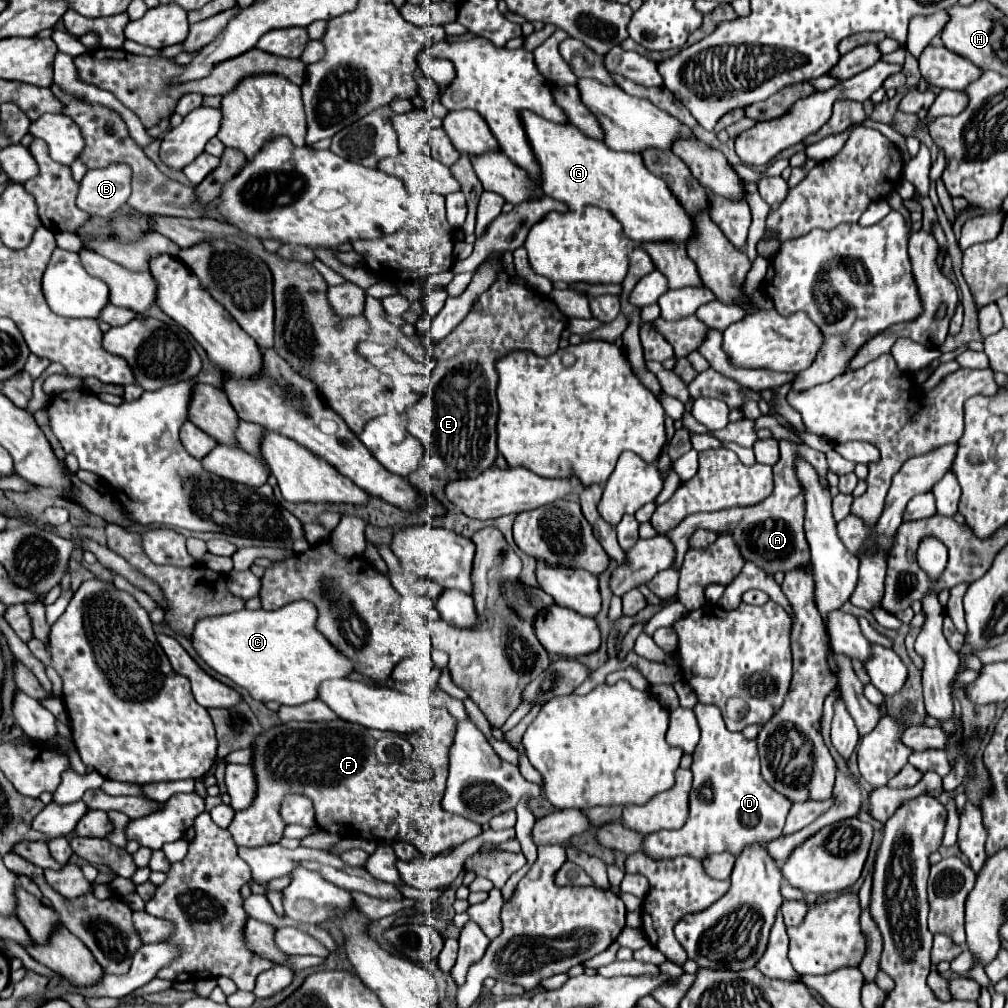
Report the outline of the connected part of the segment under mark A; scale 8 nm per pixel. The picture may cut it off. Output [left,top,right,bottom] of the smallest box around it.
[669,439,829,575]

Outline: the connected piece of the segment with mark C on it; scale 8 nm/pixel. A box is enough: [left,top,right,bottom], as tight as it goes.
[191,601,353,705]

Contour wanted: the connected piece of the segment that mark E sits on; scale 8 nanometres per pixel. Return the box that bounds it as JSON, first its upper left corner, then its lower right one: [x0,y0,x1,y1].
[407,273,567,481]

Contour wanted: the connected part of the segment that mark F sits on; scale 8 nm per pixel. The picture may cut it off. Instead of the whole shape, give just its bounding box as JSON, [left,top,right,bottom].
[227,709,481,855]

